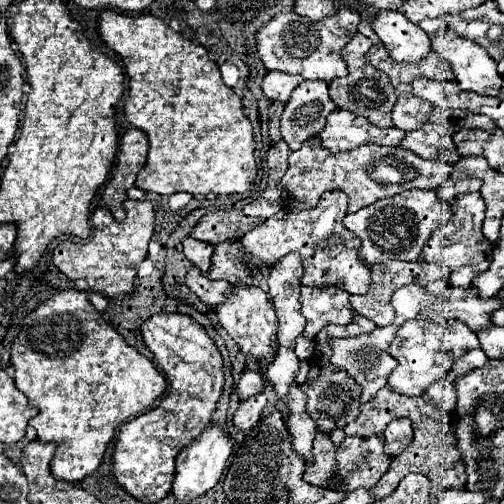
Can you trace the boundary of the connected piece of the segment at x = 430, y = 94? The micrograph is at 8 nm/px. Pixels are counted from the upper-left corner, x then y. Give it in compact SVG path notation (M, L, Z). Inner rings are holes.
M418 77L418 79L414 81L414 93L416 93L420 99L430 101L432 105L446 107L446 105L450 103L450 95L456 95L456 93L458 93L458 87L454 87L454 85L448 85L448 87L446 87L446 83L430 81L428 77Z

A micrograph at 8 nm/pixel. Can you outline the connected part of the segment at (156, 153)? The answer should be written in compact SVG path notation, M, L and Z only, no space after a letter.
M106 9L100 15L100 35L106 45L122 57L130 75L130 93L124 103L124 115L150 139L148 161L136 177L136 187L160 195L172 195L176 191L186 191L190 195L234 195L250 191L258 173L252 123L244 115L242 99L222 81L218 63L210 59L208 51L202 45L184 39L180 33L174 33L162 19L148 13L124 15Z

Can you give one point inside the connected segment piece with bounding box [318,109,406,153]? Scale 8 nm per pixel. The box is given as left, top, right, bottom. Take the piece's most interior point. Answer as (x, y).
(343, 131)

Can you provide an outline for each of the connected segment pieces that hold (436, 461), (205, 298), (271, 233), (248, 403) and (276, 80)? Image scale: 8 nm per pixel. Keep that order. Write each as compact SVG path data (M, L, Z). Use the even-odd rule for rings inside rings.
M382 387L374 399L370 399L368 403L362 405L362 413L356 421L352 421L350 425L344 427L344 433L348 437L372 437L372 435L382 435L382 431L388 427L388 423L399 417L405 417L412 421L414 427L414 439L412 443L404 449L402 455L392 459L392 465L388 469L388 473L382 477L382 481L372 487L372 493L376 499L390 495L398 483L402 481L404 475L416 471L416 473L424 473L434 485L434 489L466 489L466 475L464 475L464 467L460 461L460 453L456 449L456 419L448 413L440 413L440 409L436 409L436 405L432 405L432 401L428 401L428 397L408 397L408 395L400 395L392 389Z
M192 267L186 273L186 285L190 287L190 291L194 291L202 303L206 305L220 305L222 301L226 301L226 293L230 289L228 281L212 281L210 277L206 277L204 273L200 273L200 269Z
M326 191L316 207L306 211L288 209L284 217L270 217L248 231L240 239L240 245L246 253L258 257L266 267L274 267L288 253L298 253L304 267L304 275L300 279L302 285L318 289L334 285L352 295L364 295L370 289L372 273L358 257L360 239L356 239L342 223L346 217L346 203L348 197L344 191Z
M264 393L242 401L240 407L238 407L238 411L236 411L236 415L234 415L234 421L232 421L232 423L234 423L238 429L244 429L244 431L250 429L250 427L254 427L254 425L258 423L258 419L260 419L264 407L266 407L266 401L268 401L268 399L266 399Z
M270 71L262 81L262 91L270 101L282 101L286 103L290 93L296 85L300 85L304 79L300 75L288 75L282 71Z

